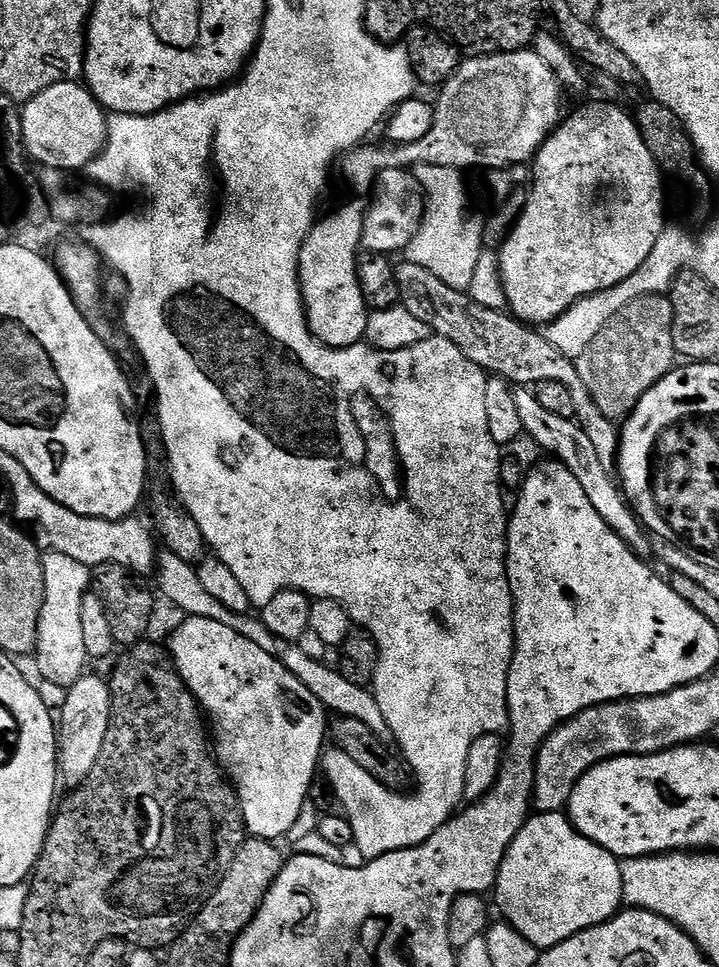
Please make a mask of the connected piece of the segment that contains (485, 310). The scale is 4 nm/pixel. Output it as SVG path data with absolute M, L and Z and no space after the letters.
M407 262L396 264L396 277L400 287L402 307L418 322L426 322L435 335L446 338L474 362L484 373L506 380L513 386L535 386L542 382L559 382L566 386L574 398L575 421L586 430L602 466L610 469L617 467L620 458L620 428L617 421L606 418L602 410L598 410L598 402L586 390L586 382L582 382L582 374L578 374L573 357L562 354L554 342L548 340L543 331L529 326L523 320L504 310L490 310L490 306L478 306L474 298L467 292L460 292L454 286L446 286L442 278L434 278L426 266L418 266Z

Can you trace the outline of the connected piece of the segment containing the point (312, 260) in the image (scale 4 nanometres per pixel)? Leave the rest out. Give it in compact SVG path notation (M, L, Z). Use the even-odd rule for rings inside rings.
M344 204L328 217L317 219L310 234L304 239L300 251L300 293L304 299L304 312L308 316L308 328L328 348L349 348L361 343L366 334L370 309L364 301L362 286L358 286L356 260L362 251L360 239L364 229L365 205Z

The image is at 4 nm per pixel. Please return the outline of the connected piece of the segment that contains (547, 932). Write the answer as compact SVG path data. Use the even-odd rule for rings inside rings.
M536 812L529 815L528 821L522 826L522 830L518 830L514 842L510 842L510 850L506 850L506 858L502 858L502 866L496 875L494 895L496 895L497 902L500 903L501 910L504 911L503 919L511 924L514 930L518 930L518 934L522 934L522 938L526 938L526 942L530 942L538 950L553 948L562 942L566 942L566 938L574 938L574 934L578 934L582 930L606 923L607 920L612 919L617 912L621 911L624 904L624 891L622 890L620 860L602 846L590 842L581 832L576 831L572 826L572 821L564 812Z

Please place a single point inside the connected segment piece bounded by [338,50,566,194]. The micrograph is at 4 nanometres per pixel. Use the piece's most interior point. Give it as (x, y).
(496, 111)

